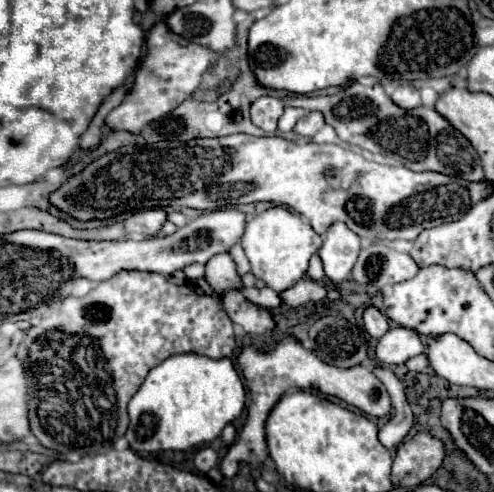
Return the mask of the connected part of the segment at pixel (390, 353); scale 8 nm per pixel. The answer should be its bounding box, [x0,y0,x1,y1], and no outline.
[376,327,426,365]

